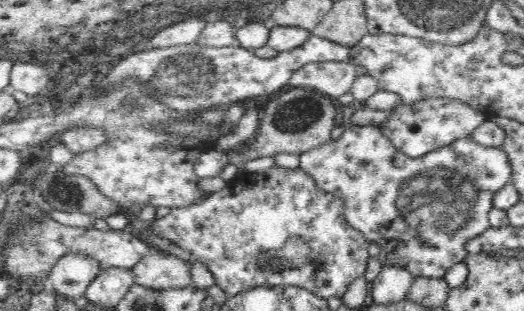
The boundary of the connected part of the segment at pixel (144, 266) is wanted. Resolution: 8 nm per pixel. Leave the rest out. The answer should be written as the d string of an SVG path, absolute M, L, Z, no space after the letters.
M153 250L132 268L134 283L155 289L183 288L192 284L190 265L177 257Z

